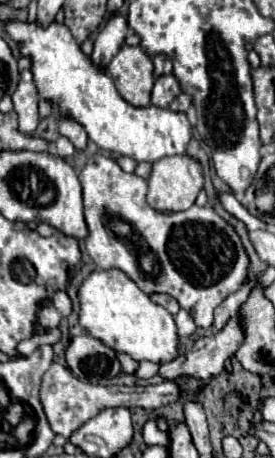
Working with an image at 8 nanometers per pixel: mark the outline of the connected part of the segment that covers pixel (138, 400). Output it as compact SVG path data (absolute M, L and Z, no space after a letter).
M53 363L41 381L41 403L49 421L49 427L53 433L63 435L69 439L87 419L95 417L99 411L107 407L145 407L145 409L159 409L167 403L173 403L179 399L179 387L171 381L163 381L159 385L147 385L147 387L125 387L125 385L91 385L83 383L77 377L69 373L67 367Z

